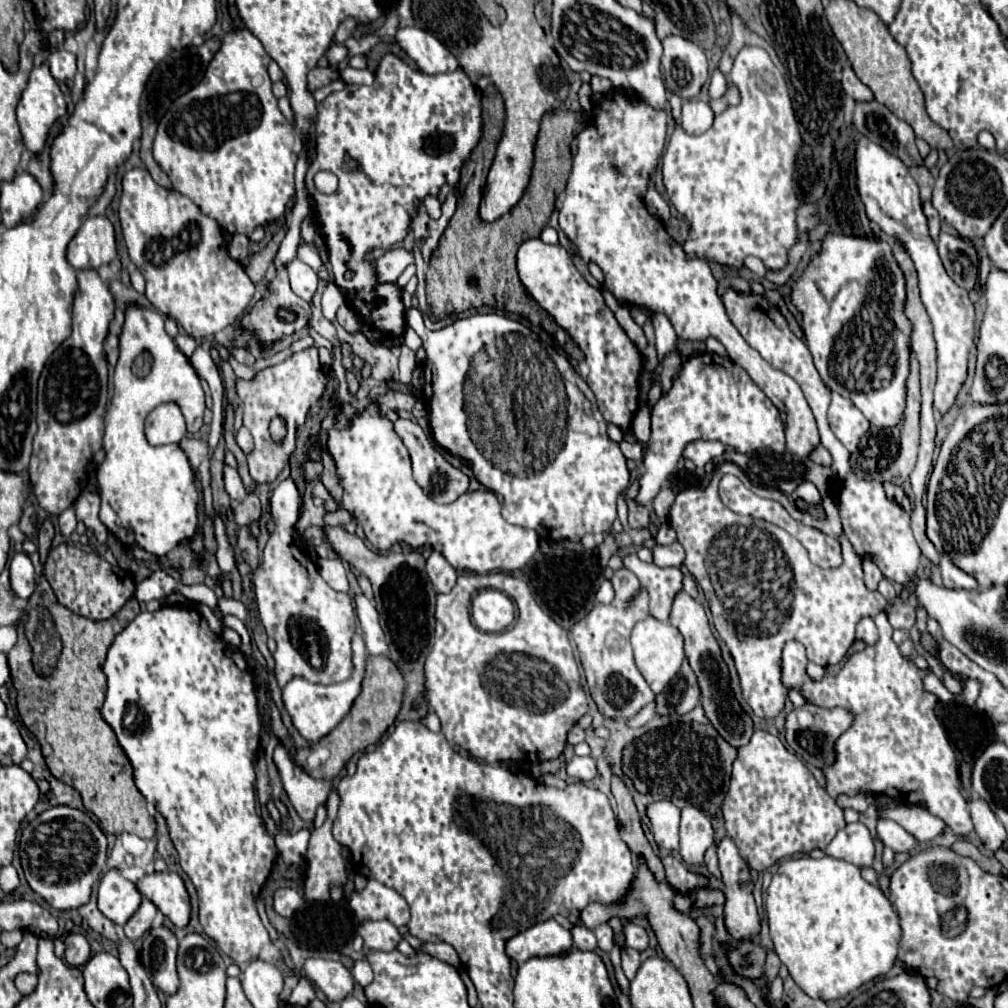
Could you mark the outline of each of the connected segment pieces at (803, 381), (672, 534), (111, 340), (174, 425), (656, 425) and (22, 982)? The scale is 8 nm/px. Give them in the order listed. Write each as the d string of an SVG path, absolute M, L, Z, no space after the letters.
M728 287L722 295L722 303L726 307L726 313L728 313L728 319L732 321L732 325L738 329L738 333L744 337L744 341L756 349L774 369L780 369L788 375L792 375L796 379L796 383L800 385L804 397L808 399L808 405L812 407L812 413L816 417L816 423L818 423L818 431L820 431L820 439L822 439L822 445L830 451L832 455L832 461L834 461L834 475L838 475L840 479L844 479L848 473L850 473L850 453L848 449L836 439L836 435L830 431L828 427L828 419L826 419L826 411L828 411L828 405L830 405L830 389L824 385L824 381L820 379L814 363L812 363L812 355L806 347L806 343L802 339L798 339L790 327L788 327L788 321L786 317L776 309L772 307L772 311L766 311L764 307L760 305L754 305L758 301L756 295L752 293L740 293L732 287Z
M663 524L655 538L660 545L668 545L676 540L676 532L669 524Z
M108 335L106 343L104 343L104 349L106 349L108 363L114 367L116 361L118 361L118 337L116 335Z
M176 403L158 405L146 419L146 437L152 445L178 443L186 435L186 421Z
M708 351L688 357L682 363L672 389L652 409L650 429L652 435L646 459L640 467L640 493L636 497L642 505L652 503L662 481L674 471L686 445L696 439L720 441L738 453L752 453L760 447L776 453L786 451L784 423L772 401L748 377L748 373L740 369L740 365L732 363L728 357Z
M20 973L20 975L16 975L16 979L14 979L16 989L18 989L22 995L30 995L30 993L34 991L34 987L36 987L36 981L38 981L38 977L36 977L36 975L30 975L30 973Z

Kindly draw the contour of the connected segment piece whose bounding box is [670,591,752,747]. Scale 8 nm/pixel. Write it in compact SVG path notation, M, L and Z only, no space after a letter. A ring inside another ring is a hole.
M680 591L674 599L672 605L672 613L670 613L670 623L682 633L684 637L684 649L686 649L686 657L690 661L690 667L694 669L698 683L700 683L700 691L702 691L702 705L706 711L706 717L710 719L710 723L716 727L716 731L734 747L742 747L750 741L752 737L752 719L750 715L746 715L742 711L742 707L738 705L738 701L734 699L734 693L728 685L728 669L722 661L720 655L720 647L710 631L704 607L692 599L686 591Z

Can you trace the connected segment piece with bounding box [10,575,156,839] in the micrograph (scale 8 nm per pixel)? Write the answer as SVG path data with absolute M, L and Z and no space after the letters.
M44 575L38 581L38 593L60 633L62 653L56 669L48 677L40 679L32 671L26 673L26 669L10 671L12 685L18 693L16 709L20 719L38 739L50 773L66 785L72 785L82 795L84 807L100 819L106 833L136 833L142 839L152 839L156 833L156 821L148 815L146 801L134 785L130 761L120 749L114 731L100 715L106 693L102 663L106 659L108 645L112 645L116 633L120 633L136 613L140 613L140 605L132 597L110 621L92 621L60 605L52 589L46 585Z

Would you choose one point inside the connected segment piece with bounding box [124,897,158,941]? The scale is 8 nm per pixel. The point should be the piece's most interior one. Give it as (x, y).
(139, 923)

